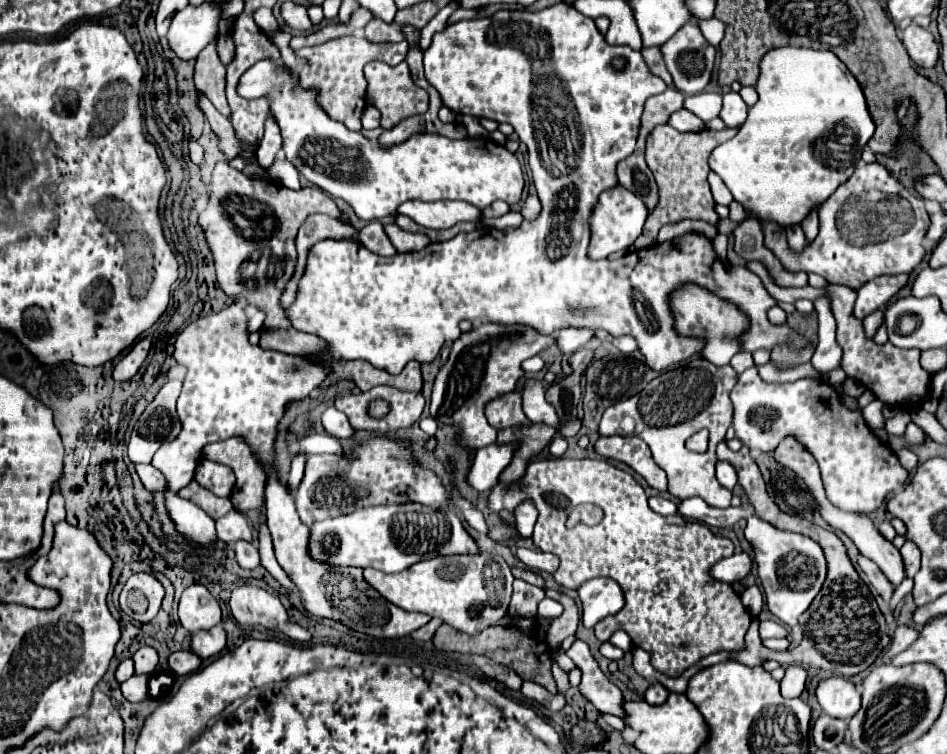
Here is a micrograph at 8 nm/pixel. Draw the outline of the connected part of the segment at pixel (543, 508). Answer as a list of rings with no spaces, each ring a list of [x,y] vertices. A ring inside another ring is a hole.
[[[541,459],[527,467],[523,479],[515,483],[499,483],[489,493],[489,507],[493,513],[501,509],[513,511],[521,501],[531,499],[539,509],[539,525],[535,525],[535,545],[541,551],[559,557],[559,569],[555,571],[555,581],[565,589],[579,589],[581,583],[595,577],[611,577],[625,591],[625,607],[621,613],[603,619],[595,627],[599,641],[609,641],[611,633],[625,631],[635,647],[651,653],[651,665],[669,675],[679,677],[687,667],[695,665],[701,657],[717,651],[737,651],[743,647],[743,637],[751,625],[751,613],[743,607],[741,595],[733,591],[731,585],[715,581],[711,577],[711,565],[731,557],[735,545],[727,537],[711,533],[707,525],[697,521],[687,521],[681,515],[655,515],[647,505],[647,495],[643,487],[625,471],[613,467],[603,459]],[[581,503],[599,505],[605,513],[603,520],[595,526],[582,523],[573,529],[565,527],[567,515]]]

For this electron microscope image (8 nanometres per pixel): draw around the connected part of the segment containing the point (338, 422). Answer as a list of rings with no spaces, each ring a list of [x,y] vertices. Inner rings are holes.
[[[329,406],[323,412],[321,423],[327,433],[335,437],[351,437],[353,431],[349,431],[349,421],[346,415],[337,410],[334,406]]]

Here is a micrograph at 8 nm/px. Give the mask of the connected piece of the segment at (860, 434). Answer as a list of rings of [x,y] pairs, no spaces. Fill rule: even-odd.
[[[751,367],[739,375],[739,381],[731,391],[731,401],[735,407],[733,427],[743,445],[747,445],[749,449],[761,449],[763,453],[773,453],[785,437],[795,437],[819,463],[827,499],[843,511],[855,511],[867,515],[879,509],[887,501],[887,497],[891,497],[909,479],[909,471],[901,467],[895,451],[883,445],[879,437],[875,437],[875,433],[867,427],[863,411],[845,407],[841,403],[841,395],[835,393],[835,387],[823,379],[805,377],[793,383],[767,383],[759,377],[757,369]]]

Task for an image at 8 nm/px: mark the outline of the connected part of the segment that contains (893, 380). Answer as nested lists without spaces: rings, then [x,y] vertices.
[[[747,263],[747,267],[763,279],[767,291],[771,295],[775,295],[777,301],[795,303],[797,299],[815,301],[819,297],[831,297],[831,311],[833,311],[833,317],[837,321],[837,343],[843,349],[841,367],[847,373],[847,377],[857,379],[879,401],[883,401],[889,407],[907,407],[911,411],[927,397],[931,375],[925,369],[921,369],[919,351],[917,349],[899,349],[899,347],[895,347],[891,343],[877,345],[873,339],[869,339],[865,335],[863,321],[855,319],[855,315],[853,315],[853,305],[855,305],[853,289],[843,287],[843,285],[827,285],[827,287],[821,287],[821,289],[815,289],[815,287],[809,287],[809,285],[801,287],[801,289],[781,289],[775,283],[771,283],[771,279],[769,279],[769,275],[763,269],[761,263]]]

